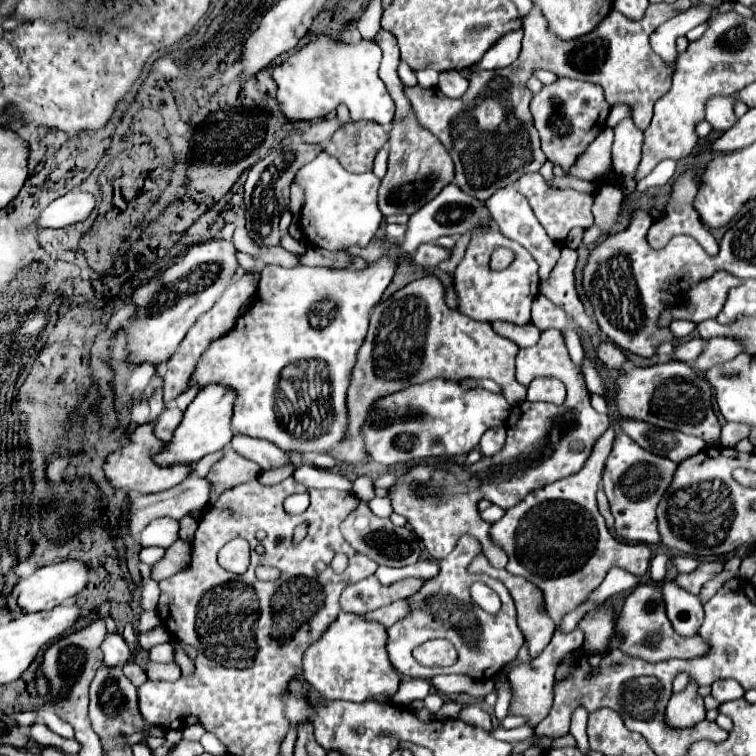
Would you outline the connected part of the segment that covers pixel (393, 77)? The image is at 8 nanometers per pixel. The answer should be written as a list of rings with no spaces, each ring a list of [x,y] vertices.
[[[381,30],[377,36],[377,44],[383,50],[383,62],[379,69],[379,77],[385,82],[396,106],[395,120],[393,120],[391,138],[389,138],[389,146],[391,146],[389,170],[379,186],[379,210],[383,212],[383,216],[401,214],[401,212],[415,214],[421,206],[425,206],[429,200],[433,200],[433,196],[437,196],[447,184],[453,182],[455,166],[453,166],[449,152],[437,140],[437,136],[433,136],[433,132],[423,128],[413,114],[411,105],[404,94],[405,86],[397,74],[401,60],[397,40],[389,32]]]

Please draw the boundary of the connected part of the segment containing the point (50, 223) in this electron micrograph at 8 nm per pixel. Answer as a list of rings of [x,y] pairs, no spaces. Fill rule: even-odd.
[[[73,190],[57,200],[53,200],[39,218],[39,226],[43,228],[65,228],[69,224],[83,222],[95,210],[95,196],[89,192]]]

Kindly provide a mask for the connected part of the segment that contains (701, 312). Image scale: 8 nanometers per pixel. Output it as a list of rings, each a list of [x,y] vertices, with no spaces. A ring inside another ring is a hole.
[[[727,272],[713,274],[709,280],[703,280],[701,284],[693,286],[693,290],[689,290],[685,304],[667,308],[661,316],[661,324],[665,326],[671,320],[691,320],[699,324],[703,320],[717,318],[717,314],[723,310],[729,290],[741,282],[741,278],[735,278]]]

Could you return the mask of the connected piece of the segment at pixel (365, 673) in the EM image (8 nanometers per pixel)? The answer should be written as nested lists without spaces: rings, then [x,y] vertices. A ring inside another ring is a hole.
[[[339,612],[339,616],[329,624],[325,634],[305,650],[303,678],[327,700],[357,702],[367,702],[379,694],[393,696],[401,684],[399,674],[391,666],[385,652],[385,628],[377,622],[369,622],[349,612]]]

